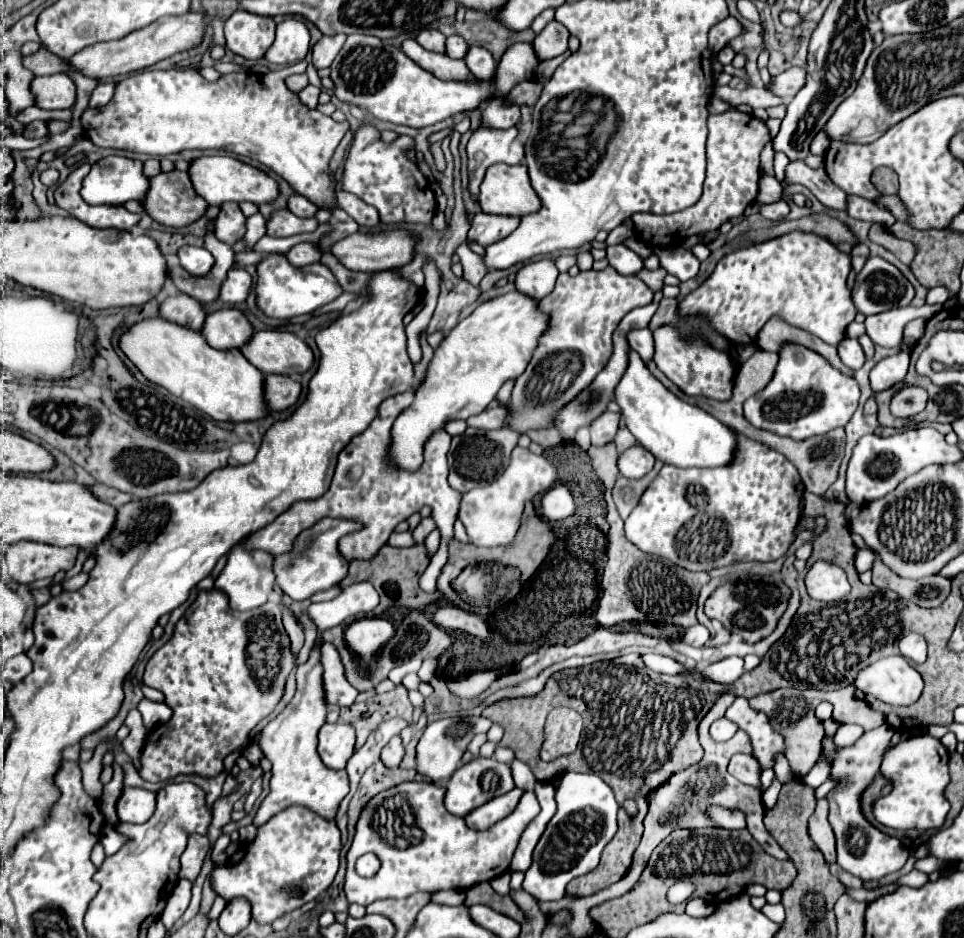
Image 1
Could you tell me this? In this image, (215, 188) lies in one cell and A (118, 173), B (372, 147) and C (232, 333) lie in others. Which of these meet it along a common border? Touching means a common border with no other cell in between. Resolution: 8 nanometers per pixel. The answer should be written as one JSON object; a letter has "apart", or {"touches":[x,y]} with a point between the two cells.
{"A":"apart","B":"apart","C":"apart"}

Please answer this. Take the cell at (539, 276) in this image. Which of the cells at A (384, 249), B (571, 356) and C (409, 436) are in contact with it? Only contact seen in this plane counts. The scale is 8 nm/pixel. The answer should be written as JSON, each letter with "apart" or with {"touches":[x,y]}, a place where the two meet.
{"A":"apart","B":{"touches":[552,290]},"C":{"touches":[525,295]}}

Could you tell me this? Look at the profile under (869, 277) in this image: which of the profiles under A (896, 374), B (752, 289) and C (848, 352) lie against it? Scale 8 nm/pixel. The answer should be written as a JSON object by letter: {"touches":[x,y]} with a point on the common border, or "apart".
{"A":"apart","B":{"touches":[853,301]},"C":"apart"}

